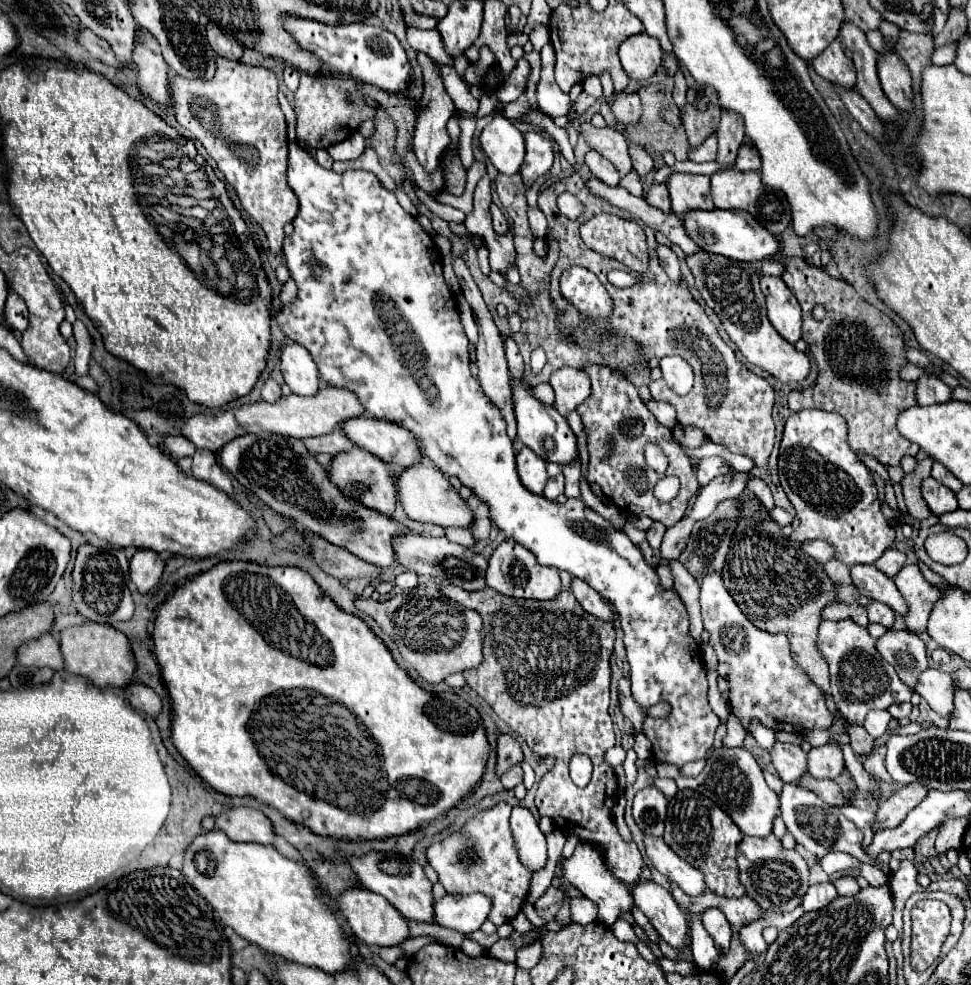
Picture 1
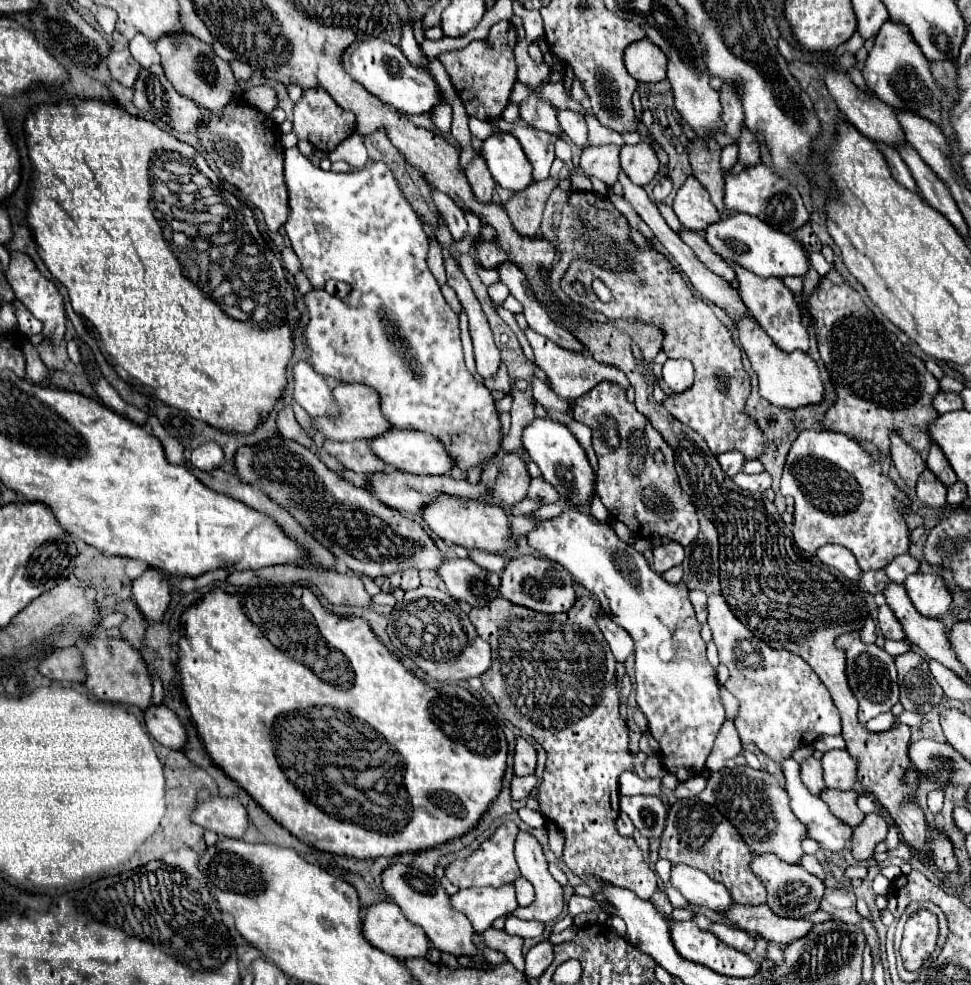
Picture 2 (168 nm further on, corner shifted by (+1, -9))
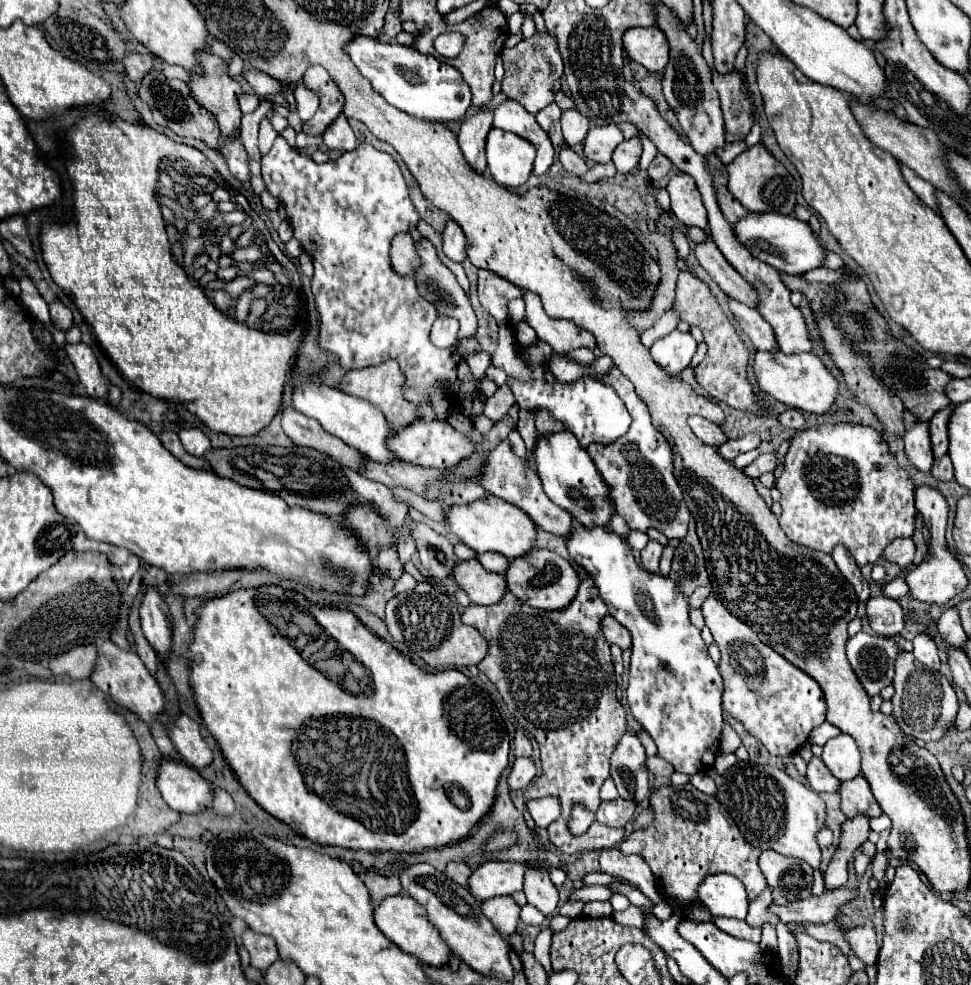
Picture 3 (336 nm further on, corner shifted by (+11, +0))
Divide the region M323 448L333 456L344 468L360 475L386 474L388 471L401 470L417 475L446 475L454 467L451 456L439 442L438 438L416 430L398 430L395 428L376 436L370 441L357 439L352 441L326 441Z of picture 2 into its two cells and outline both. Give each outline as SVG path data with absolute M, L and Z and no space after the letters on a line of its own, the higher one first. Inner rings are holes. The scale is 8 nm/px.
M395 428L376 436L370 440L371 450L375 456L385 461L391 469L401 470L408 474L417 475L446 475L454 467L451 456L448 456L446 449L439 442L438 438L416 430L398 430Z
M367 439L326 441L323 448L344 468L360 475L386 474L392 471L385 461L375 456Z

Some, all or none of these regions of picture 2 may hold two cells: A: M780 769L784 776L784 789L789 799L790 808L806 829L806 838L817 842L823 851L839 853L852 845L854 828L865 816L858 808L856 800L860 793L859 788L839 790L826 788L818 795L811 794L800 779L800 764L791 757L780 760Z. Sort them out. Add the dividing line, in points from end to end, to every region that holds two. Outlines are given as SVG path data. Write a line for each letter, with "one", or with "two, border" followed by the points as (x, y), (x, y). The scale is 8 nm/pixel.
A: two, border (818, 795), (832, 813), (853, 828)

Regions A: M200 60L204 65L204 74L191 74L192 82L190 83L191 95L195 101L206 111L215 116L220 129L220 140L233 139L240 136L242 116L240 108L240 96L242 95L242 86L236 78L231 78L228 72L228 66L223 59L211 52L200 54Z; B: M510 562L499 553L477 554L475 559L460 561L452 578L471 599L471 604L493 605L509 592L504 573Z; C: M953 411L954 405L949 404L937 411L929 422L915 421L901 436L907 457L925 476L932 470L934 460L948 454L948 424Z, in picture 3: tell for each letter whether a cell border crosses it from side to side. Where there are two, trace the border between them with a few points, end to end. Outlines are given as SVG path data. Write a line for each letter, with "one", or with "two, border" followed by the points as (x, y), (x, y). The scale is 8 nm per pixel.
A: one
B: two, border (476, 558), (490, 572), (503, 575)
C: two, border (929, 422), (929, 441), (934, 459)

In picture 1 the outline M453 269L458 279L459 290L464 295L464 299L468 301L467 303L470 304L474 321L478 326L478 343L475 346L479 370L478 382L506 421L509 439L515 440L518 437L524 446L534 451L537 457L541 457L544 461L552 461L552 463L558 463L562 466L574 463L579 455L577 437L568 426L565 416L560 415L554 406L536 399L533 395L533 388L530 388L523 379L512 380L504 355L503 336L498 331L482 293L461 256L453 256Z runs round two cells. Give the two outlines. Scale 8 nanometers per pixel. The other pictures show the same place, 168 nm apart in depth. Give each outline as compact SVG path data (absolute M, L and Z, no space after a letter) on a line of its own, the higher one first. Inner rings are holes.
M453 256L453 269L456 278L458 279L459 290L464 299L468 301L471 309L472 315L474 315L474 321L478 326L478 343L476 343L477 352L477 365L478 365L478 382L486 395L492 400L492 403L498 407L500 414L502 415L504 421L507 424L508 437L511 440L517 438L517 421L515 419L515 411L513 404L513 380L511 378L511 373L506 362L506 357L504 355L504 341L503 336L498 331L498 327L494 322L493 316L490 314L489 308L487 307L480 289L478 289L472 275L470 275L470 270L467 267L465 261L461 256Z
M513 379L512 392L519 441L544 461L552 461L562 466L574 463L579 455L577 437L568 426L565 416L560 415L554 406L536 399L533 388L530 388L523 379Z

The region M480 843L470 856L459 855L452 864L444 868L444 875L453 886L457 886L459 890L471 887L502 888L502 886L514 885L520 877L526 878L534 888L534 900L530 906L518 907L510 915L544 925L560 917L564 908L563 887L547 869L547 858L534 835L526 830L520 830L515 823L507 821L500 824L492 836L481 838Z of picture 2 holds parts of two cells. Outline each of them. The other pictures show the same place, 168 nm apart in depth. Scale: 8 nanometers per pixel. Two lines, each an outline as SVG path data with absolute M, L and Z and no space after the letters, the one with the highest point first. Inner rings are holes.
M511 821L500 824L492 836L481 838L481 844L470 856L459 855L452 864L447 865L444 868L445 877L459 890L471 887L502 888L502 886L514 885L521 877L513 849L518 831L520 828Z
M520 830L516 834L515 843L513 843L515 861L517 861L517 867L521 872L521 877L526 878L528 883L532 884L534 888L534 900L530 906L518 907L510 915L515 915L515 917L526 920L534 921L538 923L547 924L551 920L557 920L561 912L563 911L564 893L563 887L549 872L547 858L543 852L543 848L537 838L530 834L526 830Z

